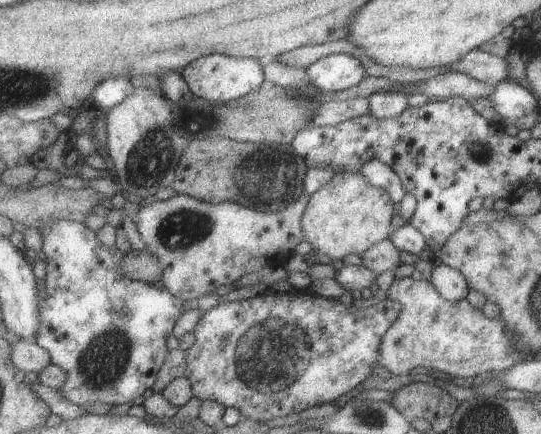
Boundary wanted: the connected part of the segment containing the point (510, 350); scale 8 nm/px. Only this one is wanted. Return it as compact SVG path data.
M404 277L393 279L390 287L384 291L390 300L398 301L401 306L399 320L387 330L380 341L379 365L386 368L390 375L405 375L412 367L426 367L436 371L436 374L447 375L451 378L475 377L486 371L500 372L517 362L520 362L524 355L524 349L516 349L512 343L516 337L508 333L508 329L502 325L498 316L493 319L484 317L481 309L474 309L468 301L446 301L434 289L433 285L426 280L412 280Z

